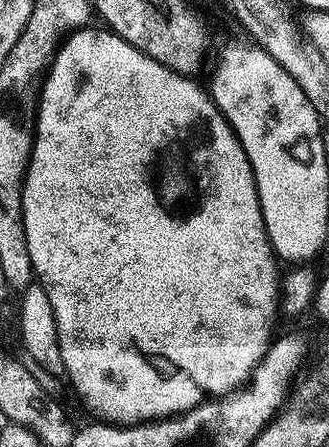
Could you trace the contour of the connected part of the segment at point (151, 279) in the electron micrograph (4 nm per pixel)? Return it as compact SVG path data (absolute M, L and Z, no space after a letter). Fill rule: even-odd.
M83 28L74 31L58 47L57 54L50 64L50 69L45 75L40 97L36 103L36 125L34 126L34 147L30 153L30 163L26 169L26 179L22 185L22 211L24 212L24 232L28 240L28 252L34 265L34 276L37 285L42 286L48 292L48 300L52 300L52 312L56 316L56 332L58 333L58 343L60 344L60 356L64 360L64 374L74 385L74 390L82 394L82 402L101 421L107 424L117 424L120 426L137 426L143 422L153 422L163 418L173 418L181 416L193 406L200 405L201 402L209 398L220 398L223 394L232 394L235 390L241 390L254 377L254 370L262 362L262 358L268 352L271 342L276 337L274 321L280 315L280 273L278 274L279 259L274 253L272 244L268 240L268 232L264 228L264 216L260 208L258 199L258 189L256 180L252 172L252 164L240 144L240 140L234 137L234 130L228 124L228 120L220 112L220 108L215 104L213 98L205 89L202 90L194 83L193 77L185 74L178 74L175 70L169 70L164 64L152 60L144 52L140 52L132 44L128 44L119 34L115 34L109 28L102 30L90 30Z

